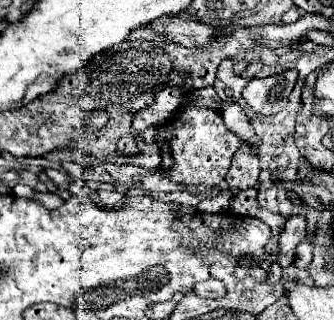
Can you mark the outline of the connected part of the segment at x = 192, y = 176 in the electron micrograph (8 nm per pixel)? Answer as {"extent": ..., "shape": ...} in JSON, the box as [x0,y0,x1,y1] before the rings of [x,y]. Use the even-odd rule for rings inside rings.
{"extent":[155,103,243,189],"shape":[[[187,103],[175,111],[175,115],[167,123],[167,127],[171,129],[171,137],[167,139],[167,145],[169,145],[169,153],[173,157],[173,167],[169,171],[165,171],[159,165],[155,169],[155,173],[159,173],[161,177],[167,177],[173,183],[181,183],[187,187],[207,187],[207,189],[221,187],[225,181],[225,175],[231,167],[231,159],[243,143],[235,133],[231,133],[225,127],[221,113],[215,109],[195,107],[195,105]]]}

